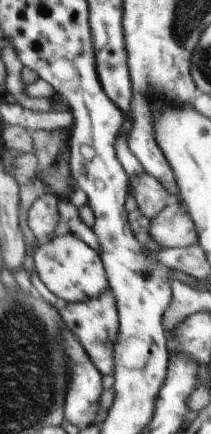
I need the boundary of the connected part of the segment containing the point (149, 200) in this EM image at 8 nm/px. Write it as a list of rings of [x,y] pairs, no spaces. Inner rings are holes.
[[[148,173],[140,178],[135,178],[130,187],[138,209],[150,221],[167,208],[172,197],[160,179],[154,178]]]

